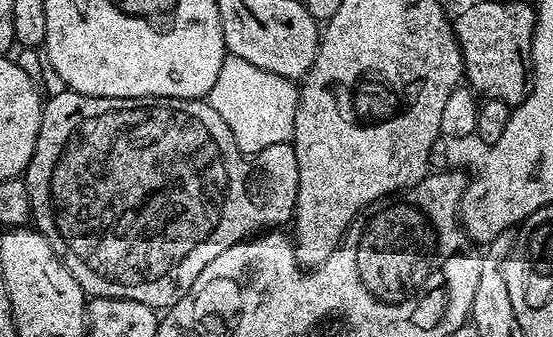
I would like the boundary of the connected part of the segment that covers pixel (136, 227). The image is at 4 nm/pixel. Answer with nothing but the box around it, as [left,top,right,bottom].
[24,89,298,309]

